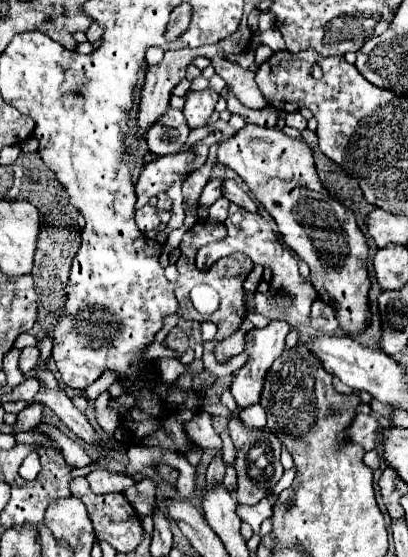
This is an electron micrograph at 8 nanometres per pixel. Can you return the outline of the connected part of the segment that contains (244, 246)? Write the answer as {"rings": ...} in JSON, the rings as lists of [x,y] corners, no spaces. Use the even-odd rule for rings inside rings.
{"rings":[[[231,205],[229,215],[225,219],[225,227],[227,227],[227,237],[223,241],[219,241],[217,245],[205,245],[197,251],[197,267],[199,269],[209,269],[217,259],[221,259],[225,255],[231,255],[231,253],[243,253],[253,263],[263,261],[263,265],[273,269],[273,285],[271,285],[269,293],[259,295],[259,299],[255,301],[255,305],[259,309],[255,309],[255,311],[269,317],[269,319],[285,319],[285,323],[289,323],[291,327],[309,325],[311,323],[311,319],[309,319],[311,303],[317,299],[317,291],[313,289],[309,279],[301,277],[301,273],[297,269],[297,259],[277,239],[277,235],[273,231],[273,227],[269,225],[269,221],[265,221],[259,213],[253,215],[253,213],[245,211],[243,207]]]}

